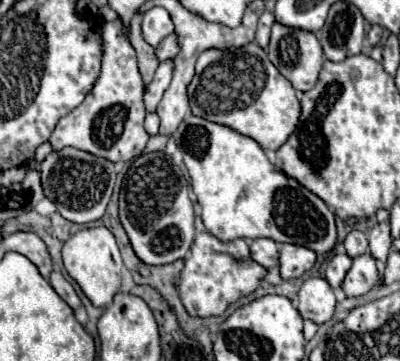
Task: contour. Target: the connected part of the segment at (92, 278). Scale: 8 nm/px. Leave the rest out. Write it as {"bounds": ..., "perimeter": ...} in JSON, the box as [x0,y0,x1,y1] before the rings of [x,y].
{"bounds":[62,227,122,307],"perimeter":[[[90,227],[84,231],[78,231],[76,235],[72,235],[62,249],[62,259],[64,259],[64,267],[68,271],[68,275],[80,285],[80,289],[84,291],[84,295],[92,301],[92,305],[96,307],[106,307],[112,303],[114,293],[120,291],[120,283],[122,283],[122,255],[120,249],[116,245],[114,235],[110,233],[110,229],[104,227]]]}

